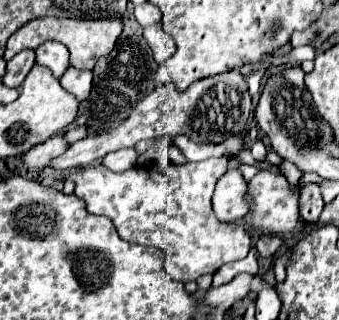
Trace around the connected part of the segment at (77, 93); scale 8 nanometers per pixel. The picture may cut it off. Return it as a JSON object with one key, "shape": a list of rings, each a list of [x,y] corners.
{"shape":[[[70,67],[62,79],[60,79],[62,87],[72,93],[78,101],[86,99],[86,95],[90,95],[90,87],[92,87],[92,71],[80,71]]]}

